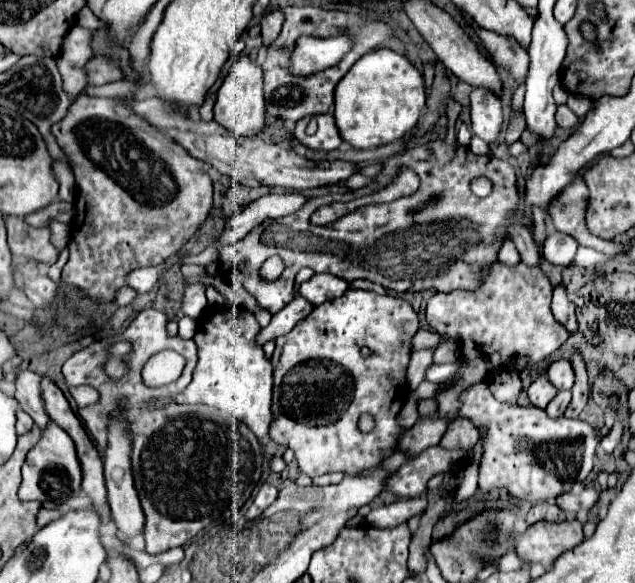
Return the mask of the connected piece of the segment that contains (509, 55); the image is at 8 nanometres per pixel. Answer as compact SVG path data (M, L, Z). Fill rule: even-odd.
M465 16L465 20L471 24L471 28L477 32L477 36L481 38L485 50L489 52L489 56L493 58L493 62L497 66L507 68L513 78L523 84L525 76L529 72L529 56L525 50L521 50L521 46L517 46L517 42L513 42L513 38L501 38L501 34L491 34L491 30L481 30L481 26L477 26L473 22L473 18Z

